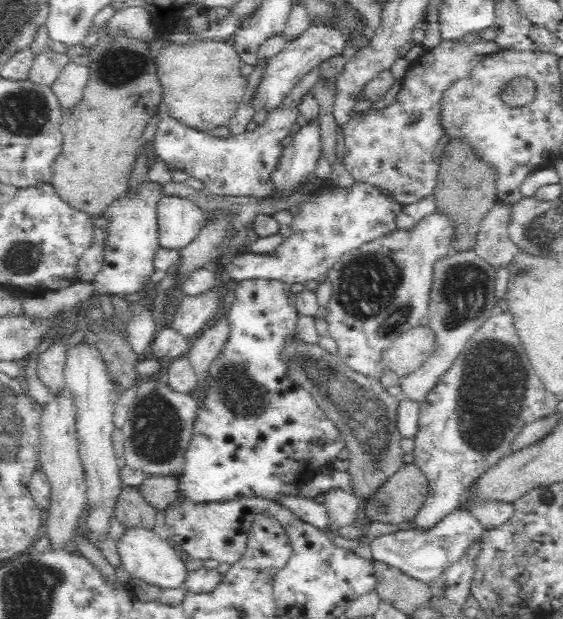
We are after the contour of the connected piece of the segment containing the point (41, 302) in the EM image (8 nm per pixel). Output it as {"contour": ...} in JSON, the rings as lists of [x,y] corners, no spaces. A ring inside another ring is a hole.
{"contour":[[[78,280],[70,286],[23,298],[20,302],[24,314],[46,317],[56,312],[72,312],[80,304],[90,301],[94,293],[92,283]]]}

